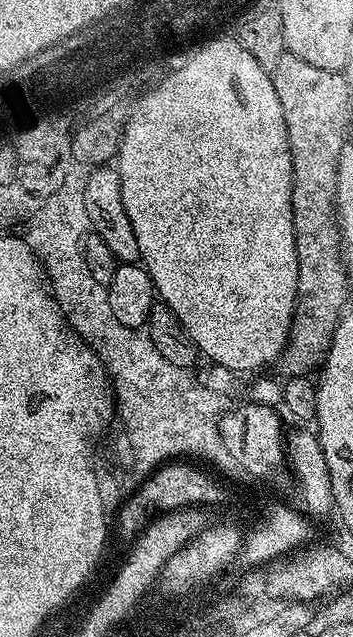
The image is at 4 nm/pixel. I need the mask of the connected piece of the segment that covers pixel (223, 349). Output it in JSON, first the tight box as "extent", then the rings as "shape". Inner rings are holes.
{"extent":[116,42,298,372],"shape":[[[230,42],[211,43],[189,62],[189,66],[174,75],[174,79],[159,91],[148,93],[137,100],[134,112],[126,127],[121,128],[122,144],[118,150],[116,170],[121,180],[124,197],[124,213],[132,221],[132,233],[136,233],[136,245],[140,245],[140,263],[152,277],[157,298],[172,309],[184,325],[188,337],[199,352],[208,357],[211,364],[227,367],[230,371],[261,372],[261,367],[277,364],[286,347],[290,326],[294,320],[298,258],[296,257],[296,233],[292,225],[292,153],[288,145],[288,129],[284,125],[284,112],[276,98],[276,89],[270,80],[271,72],[244,49],[244,45]]]}

